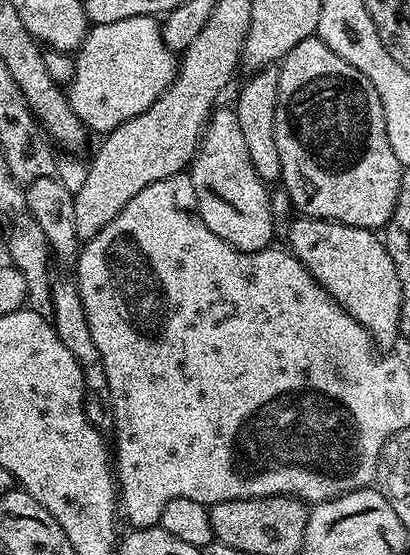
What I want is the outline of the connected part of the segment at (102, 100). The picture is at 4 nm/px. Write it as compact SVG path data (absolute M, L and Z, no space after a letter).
M128 16L128 20L116 20L116 24L91 25L86 38L76 51L74 75L68 87L72 112L82 121L87 131L105 136L121 124L140 116L166 91L178 75L179 59L162 39L162 27L157 17Z

